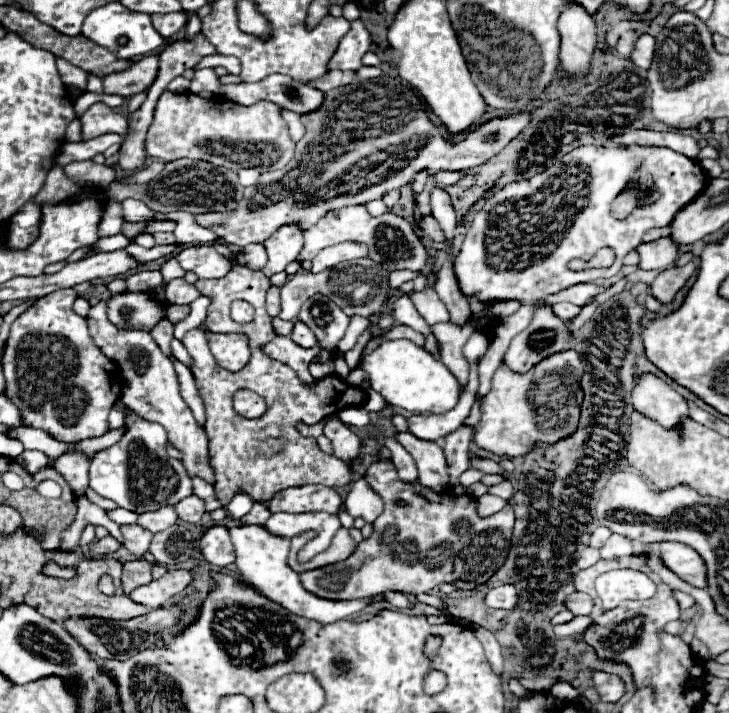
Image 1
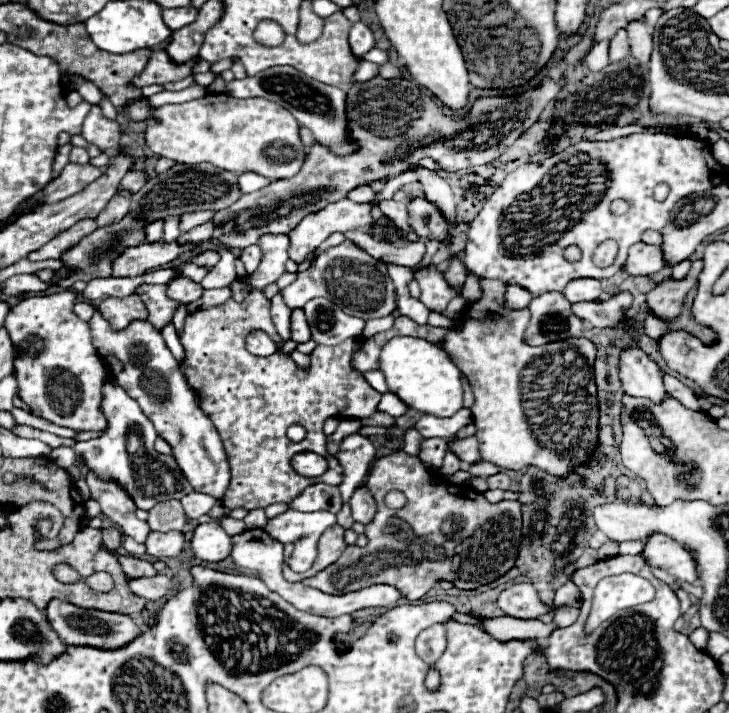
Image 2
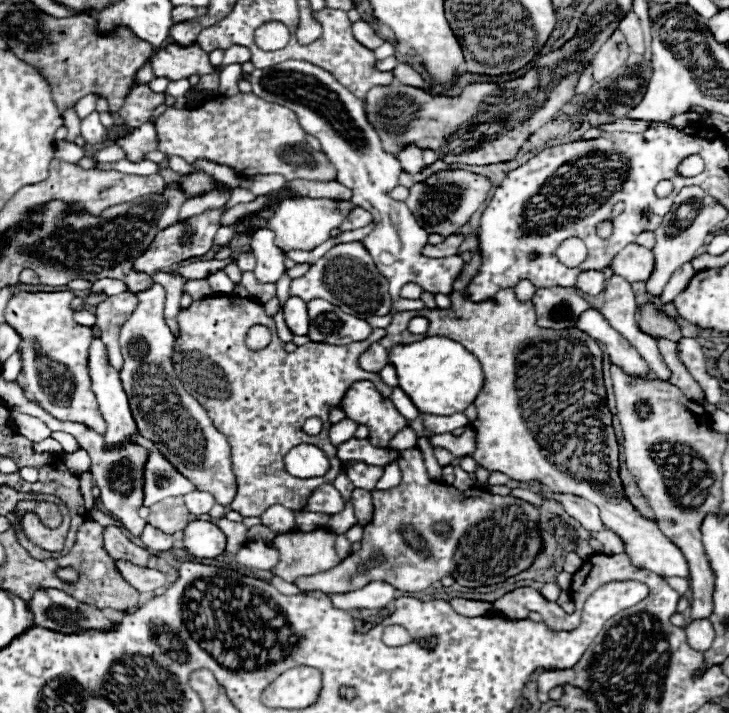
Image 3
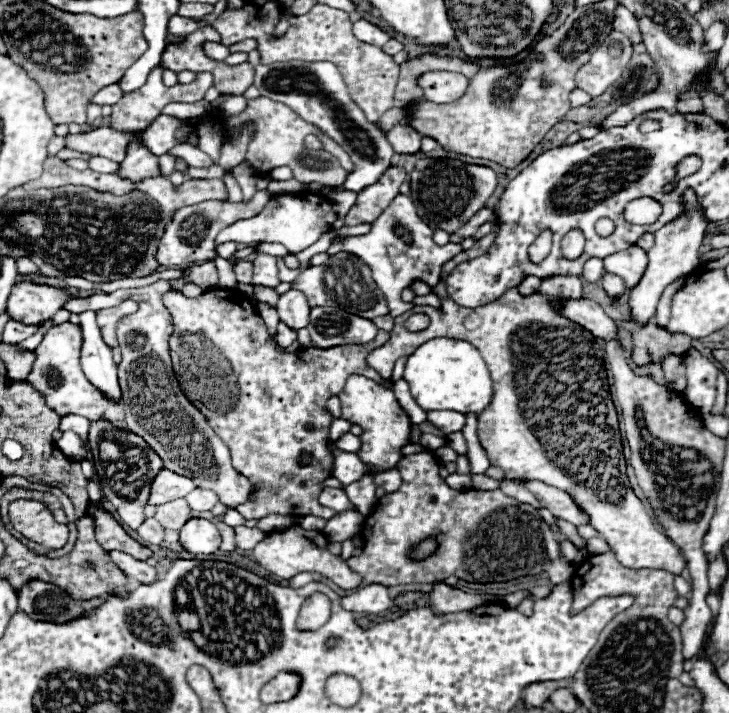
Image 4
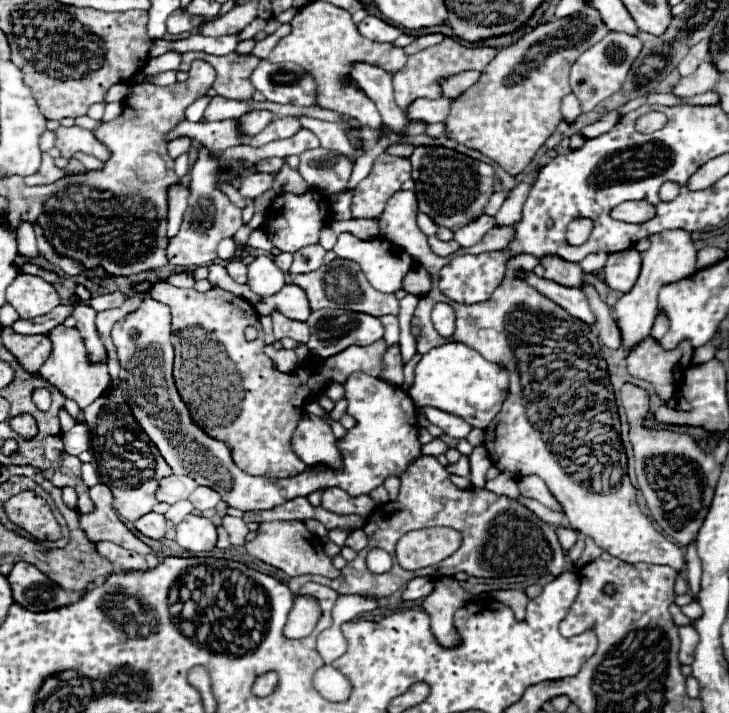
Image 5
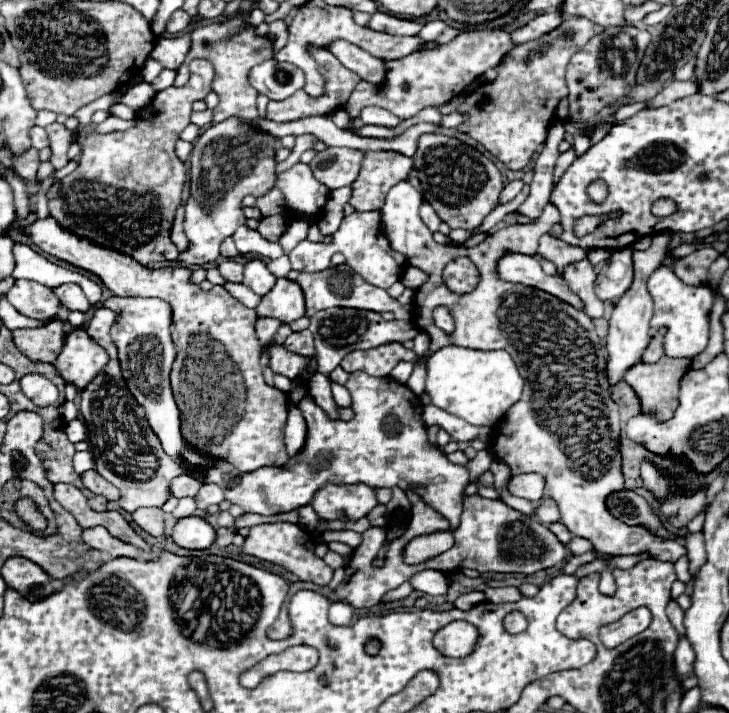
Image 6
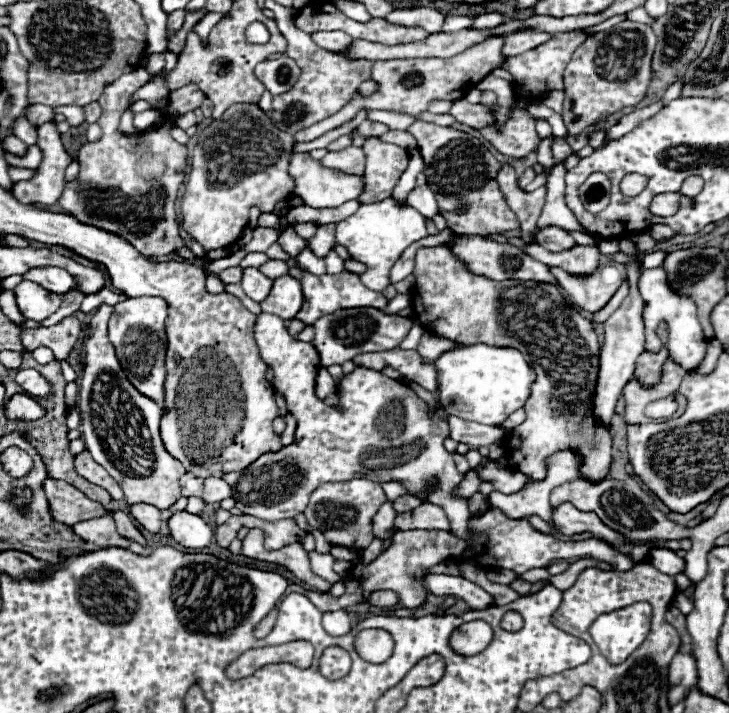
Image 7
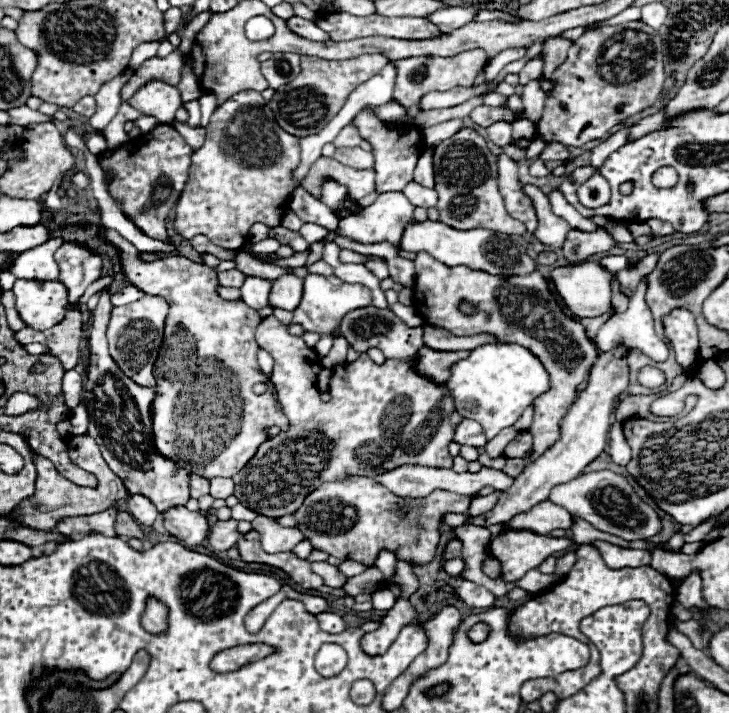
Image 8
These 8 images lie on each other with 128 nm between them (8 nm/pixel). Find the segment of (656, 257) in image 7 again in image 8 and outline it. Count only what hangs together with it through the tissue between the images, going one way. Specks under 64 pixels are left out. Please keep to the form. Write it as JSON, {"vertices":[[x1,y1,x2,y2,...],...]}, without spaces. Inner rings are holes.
{"vertices":[[606,256,606,258,602,258,598,264,602,266,602,268,606,268,608,272,620,272,620,270,624,270,626,266,628,266,628,258,626,256]]}

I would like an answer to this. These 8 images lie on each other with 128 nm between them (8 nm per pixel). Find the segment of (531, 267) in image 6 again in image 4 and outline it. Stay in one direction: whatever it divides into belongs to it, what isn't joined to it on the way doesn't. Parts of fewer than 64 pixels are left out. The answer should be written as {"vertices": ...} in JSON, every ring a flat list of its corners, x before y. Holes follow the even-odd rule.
{"vertices":[[586,298,566,300,562,306,562,314,568,316,568,320,574,320,576,324,580,324,582,328,588,328,588,332,592,332,592,336,596,338,602,338,602,340,616,338,618,340,616,324,606,316,600,304,592,300,586,300]]}

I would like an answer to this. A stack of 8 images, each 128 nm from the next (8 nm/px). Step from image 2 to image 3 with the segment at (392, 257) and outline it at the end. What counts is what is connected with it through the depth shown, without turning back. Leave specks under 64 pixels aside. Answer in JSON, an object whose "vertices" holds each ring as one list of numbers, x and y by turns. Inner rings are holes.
{"vertices":[[452,234,452,236,448,236,442,244,438,244,438,246,424,246,424,256,452,256,452,254,456,254,458,252,458,248,460,248,460,244,466,240,468,236,464,236,464,234]]}

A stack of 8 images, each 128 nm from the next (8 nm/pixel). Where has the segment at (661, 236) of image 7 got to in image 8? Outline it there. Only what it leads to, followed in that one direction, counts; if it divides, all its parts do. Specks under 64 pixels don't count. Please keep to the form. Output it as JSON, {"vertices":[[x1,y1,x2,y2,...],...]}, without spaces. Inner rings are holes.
{"vertices":[[656,218,648,220,646,224,652,228,652,232,654,232,656,236,666,236,666,234,672,234,672,232,674,232,672,224,668,224,668,222,662,222,662,220,656,220]]}

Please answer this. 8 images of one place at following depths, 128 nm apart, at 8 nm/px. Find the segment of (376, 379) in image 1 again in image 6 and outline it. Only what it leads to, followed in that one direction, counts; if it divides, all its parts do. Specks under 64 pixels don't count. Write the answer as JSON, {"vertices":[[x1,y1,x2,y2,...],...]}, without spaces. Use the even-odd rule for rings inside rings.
{"vertices":[[444,346,442,350,434,352,428,358,428,374,426,374,426,394,430,394,432,404,456,414,470,424,488,426,498,422,512,404,516,404,524,390,524,378,520,376,512,356,506,350,476,350,476,348,462,348,462,346]]}

